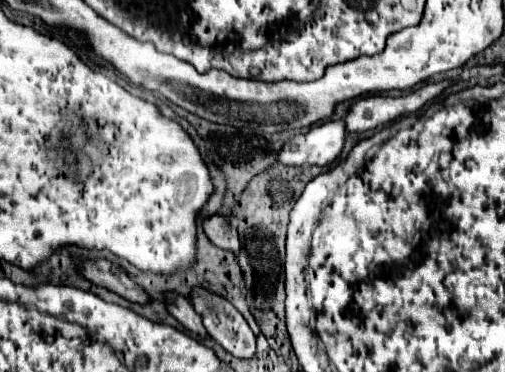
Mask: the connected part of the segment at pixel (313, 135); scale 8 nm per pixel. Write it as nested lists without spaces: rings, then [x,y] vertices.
[[[329,121],[311,127],[309,133],[297,135],[293,141],[289,141],[277,161],[283,165],[319,165],[325,167],[333,163],[345,145],[347,129],[345,121]]]

